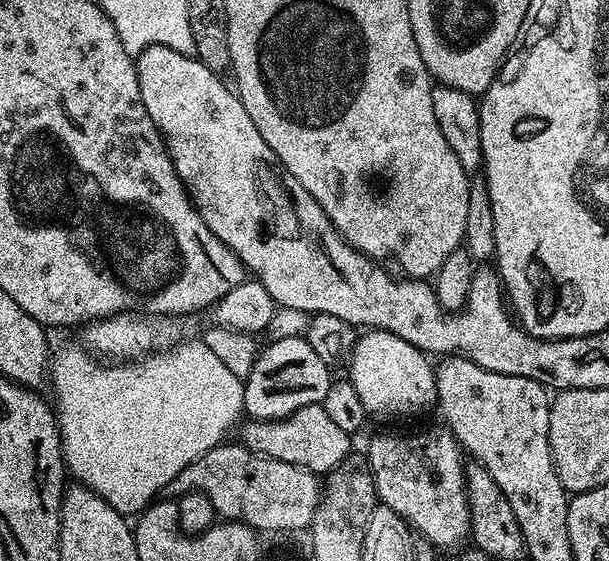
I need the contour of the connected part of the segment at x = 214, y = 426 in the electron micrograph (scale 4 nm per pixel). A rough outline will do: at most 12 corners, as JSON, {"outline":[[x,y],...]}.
{"outline":[[195,337],[51,359],[68,474],[144,512],[242,422]]}

